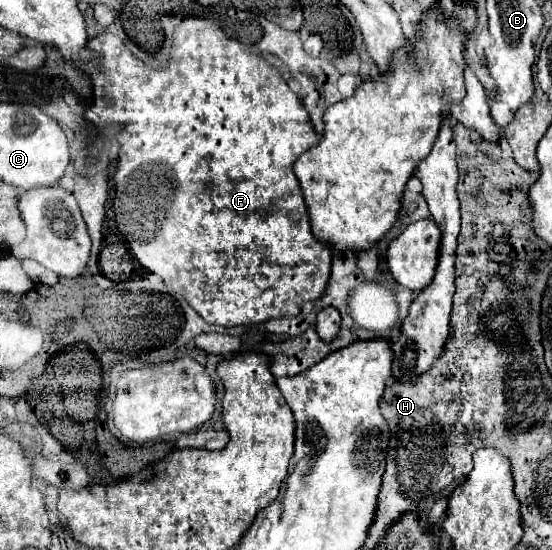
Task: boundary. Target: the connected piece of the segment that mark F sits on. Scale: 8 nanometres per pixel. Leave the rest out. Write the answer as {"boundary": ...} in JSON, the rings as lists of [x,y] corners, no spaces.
{"boundary":[[[184,18],[184,20],[180,22],[180,26],[178,26],[176,32],[174,32],[172,62],[170,62],[164,70],[152,70],[152,68],[144,66],[138,58],[134,58],[134,54],[124,46],[124,42],[122,42],[118,36],[110,34],[110,32],[102,32],[102,34],[98,34],[96,38],[92,38],[90,44],[88,44],[88,48],[94,48],[94,50],[102,52],[102,58],[100,58],[96,64],[94,64],[94,62],[88,64],[88,68],[86,68],[86,74],[90,74],[92,84],[94,84],[94,104],[86,110],[84,116],[86,116],[94,126],[98,126],[98,128],[106,128],[106,126],[114,126],[114,124],[122,126],[122,130],[118,132],[120,156],[118,156],[118,166],[116,166],[116,172],[114,172],[114,186],[116,186],[116,194],[114,194],[114,210],[116,210],[116,224],[118,224],[118,230],[120,230],[122,236],[126,238],[126,242],[128,242],[128,246],[130,246],[130,252],[140,260],[140,264],[146,266],[150,272],[158,274],[158,276],[164,280],[164,284],[166,284],[168,288],[172,288],[172,290],[176,290],[178,294],[182,294],[184,300],[186,300],[186,302],[188,302],[188,304],[190,304],[190,306],[192,306],[192,308],[194,308],[194,310],[196,310],[208,324],[218,324],[218,326],[240,326],[240,324],[248,324],[248,326],[250,326],[250,324],[260,324],[260,322],[266,322],[266,320],[272,320],[272,318],[298,316],[300,310],[302,310],[302,304],[304,304],[304,302],[314,302],[314,300],[318,300],[318,298],[322,296],[322,292],[326,290],[326,284],[328,284],[328,278],[330,278],[332,252],[330,252],[330,248],[324,248],[322,242],[316,242],[316,238],[312,238],[312,230],[310,230],[310,222],[308,222],[308,216],[306,216],[304,198],[302,198],[302,194],[300,194],[300,186],[298,186],[296,176],[294,176],[294,172],[292,172],[292,164],[294,164],[294,160],[296,160],[302,152],[306,152],[308,148],[312,148],[314,144],[318,144],[318,136],[316,136],[316,132],[314,132],[314,128],[312,128],[312,124],[310,124],[310,116],[308,116],[306,108],[300,104],[298,96],[288,88],[288,84],[280,78],[278,70],[272,68],[266,60],[262,60],[262,58],[254,52],[254,46],[248,46],[248,44],[242,44],[242,42],[238,42],[238,40],[230,40],[230,38],[226,38],[224,32],[222,32],[216,24],[212,24],[210,20],[204,20],[204,18]]]}

